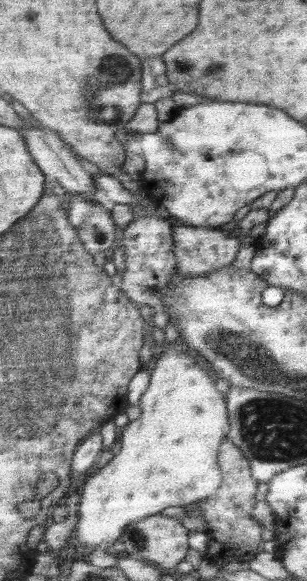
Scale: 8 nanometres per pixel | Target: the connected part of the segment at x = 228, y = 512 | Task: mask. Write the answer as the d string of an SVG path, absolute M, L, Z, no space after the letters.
M225 439L223 449L219 449L218 465L222 470L221 487L211 497L193 504L194 509L203 512L203 521L207 523L205 532L208 542L203 558L221 564L232 560L247 565L255 557L257 547L261 545L261 535L263 535L264 528L255 519L251 519L251 511L255 505L257 480L250 469L249 458L230 439Z

